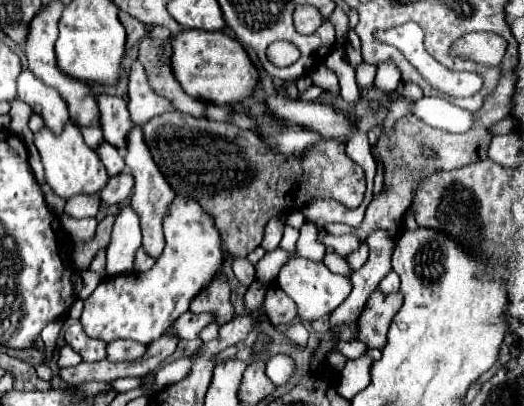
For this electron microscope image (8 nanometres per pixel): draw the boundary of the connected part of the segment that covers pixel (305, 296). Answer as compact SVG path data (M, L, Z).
M286 226L284 228L284 236L282 236L282 242L280 242L280 248L286 250L290 254L288 262L280 268L280 274L278 274L278 286L296 302L298 306L298 316L306 322L312 322L312 320L318 320L326 314L330 314L338 304L342 304L346 300L346 296L350 294L350 280L346 276L340 276L340 274L332 274L322 262L314 262L314 260L308 260L308 258L300 258L296 256L296 240L298 240L300 232Z

